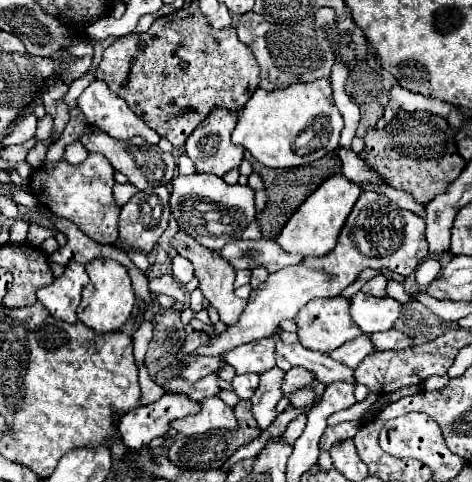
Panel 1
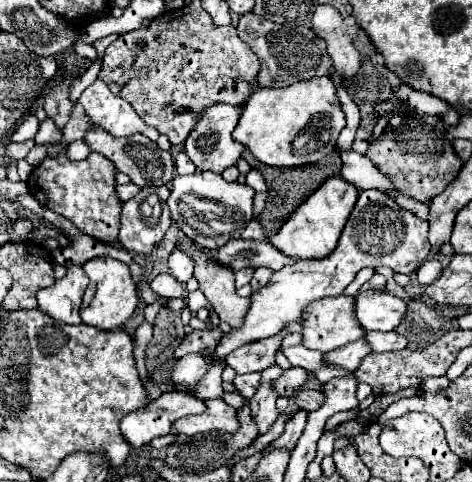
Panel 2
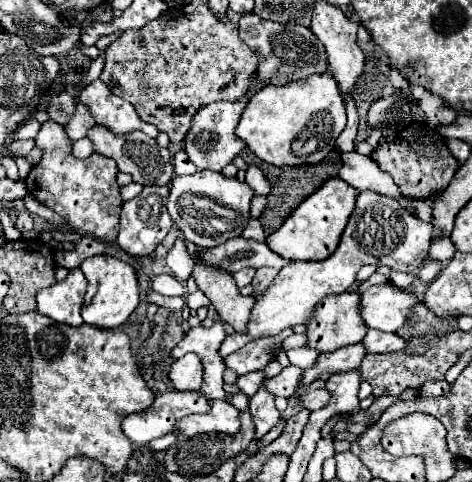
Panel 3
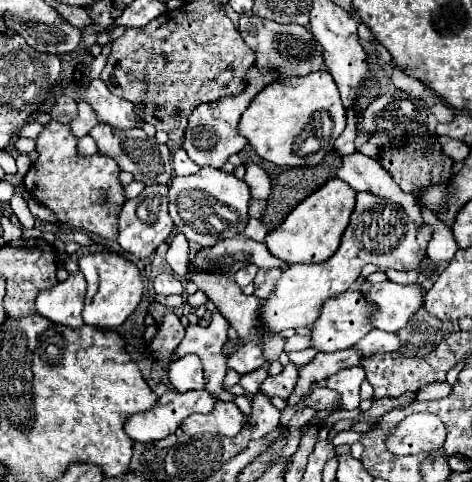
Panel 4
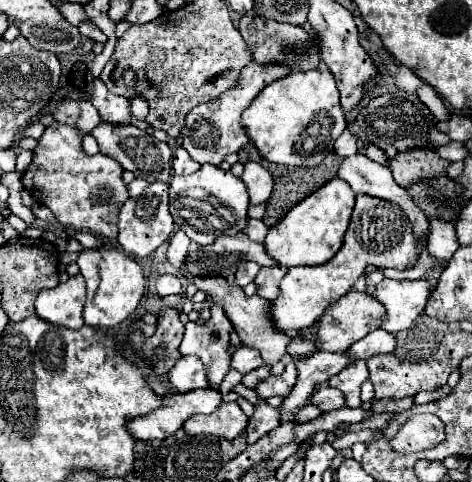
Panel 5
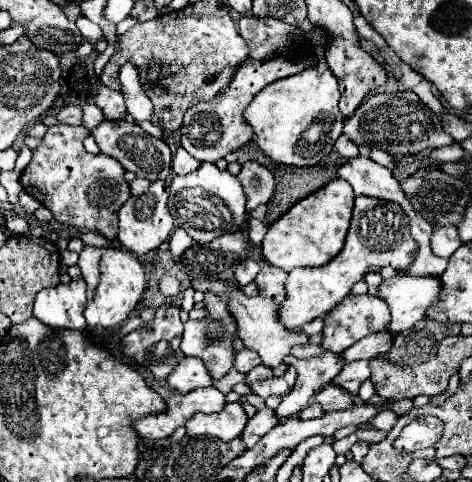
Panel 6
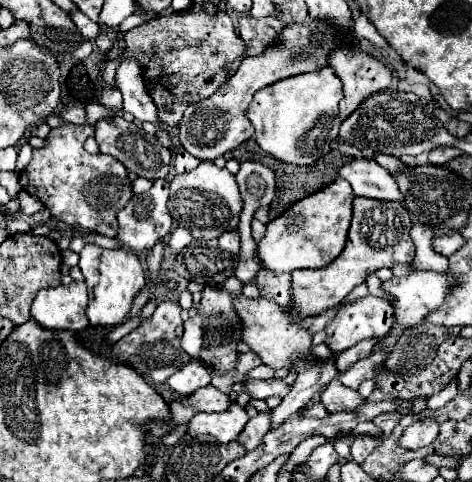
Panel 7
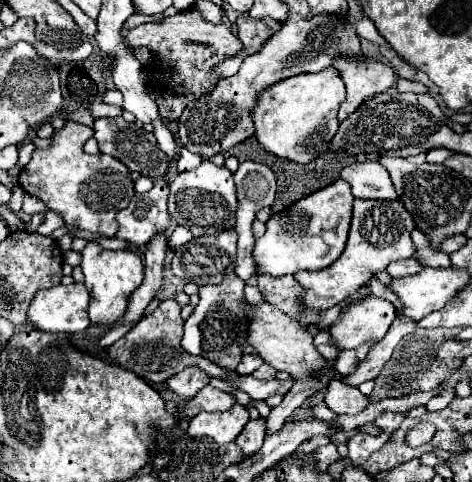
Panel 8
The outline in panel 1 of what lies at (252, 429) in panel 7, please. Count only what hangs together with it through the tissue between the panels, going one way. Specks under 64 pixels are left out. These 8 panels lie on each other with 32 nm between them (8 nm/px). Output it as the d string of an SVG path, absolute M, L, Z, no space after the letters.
M278 366L260 374L260 386L256 388L254 396L250 398L252 414L254 414L260 430L266 430L278 416L276 402L282 398L282 392L280 392L282 376L284 376L284 370L280 370Z

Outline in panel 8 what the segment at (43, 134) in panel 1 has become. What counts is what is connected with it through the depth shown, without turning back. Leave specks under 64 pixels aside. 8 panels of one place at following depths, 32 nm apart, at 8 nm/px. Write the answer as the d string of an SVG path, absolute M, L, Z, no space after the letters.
M68 121L62 130L54 132L50 148L38 148L32 152L32 158L22 168L18 182L30 196L40 198L50 210L58 212L68 226L96 236L116 236L116 214L124 210L134 196L134 180L120 160L108 154L90 156L82 150L86 140L93 135L92 128Z

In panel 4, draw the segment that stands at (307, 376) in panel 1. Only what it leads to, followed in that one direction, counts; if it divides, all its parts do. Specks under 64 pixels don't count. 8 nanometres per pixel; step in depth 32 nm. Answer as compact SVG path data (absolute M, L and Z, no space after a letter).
M288 364L282 374L278 376L268 376L262 386L260 386L260 392L264 392L266 396L282 396L282 398L288 398L296 386L296 380L298 380L298 368L296 364Z

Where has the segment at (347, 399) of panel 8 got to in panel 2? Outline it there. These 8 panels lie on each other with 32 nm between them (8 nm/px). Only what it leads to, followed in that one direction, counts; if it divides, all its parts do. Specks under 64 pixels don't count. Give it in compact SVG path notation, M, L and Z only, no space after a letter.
M306 388L306 390L300 390L300 392L296 394L296 398L294 398L294 400L296 400L296 404L298 404L300 408L304 408L304 410L312 412L312 410L320 408L320 404L324 404L326 394L324 394L324 390Z

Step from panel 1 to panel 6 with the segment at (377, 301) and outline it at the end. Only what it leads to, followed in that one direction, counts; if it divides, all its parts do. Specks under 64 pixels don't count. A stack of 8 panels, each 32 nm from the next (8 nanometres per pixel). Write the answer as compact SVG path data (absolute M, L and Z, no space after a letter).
M396 276L380 284L380 298L388 302L392 320L388 332L414 328L430 306L440 302L442 278L436 276Z

